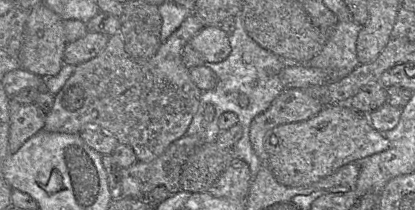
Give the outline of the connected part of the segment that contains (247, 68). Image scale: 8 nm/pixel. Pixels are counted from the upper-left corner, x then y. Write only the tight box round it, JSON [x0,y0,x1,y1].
[198,16,287,179]

